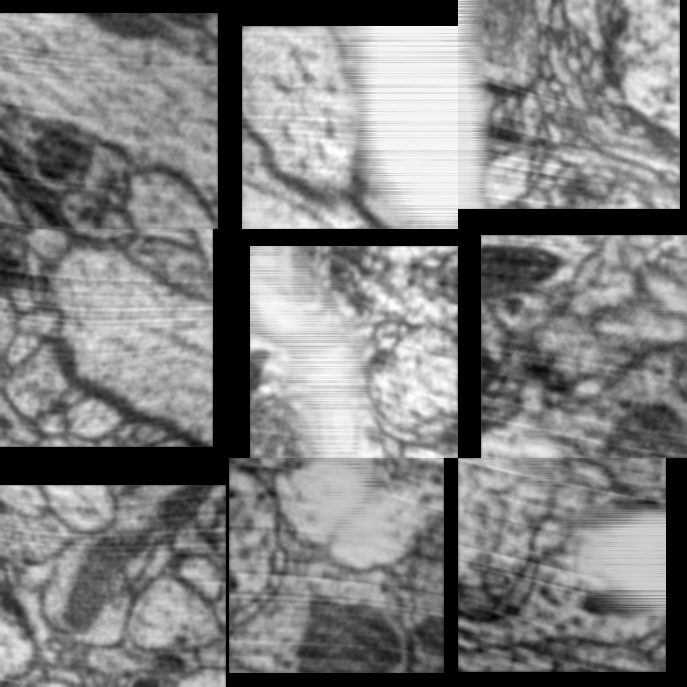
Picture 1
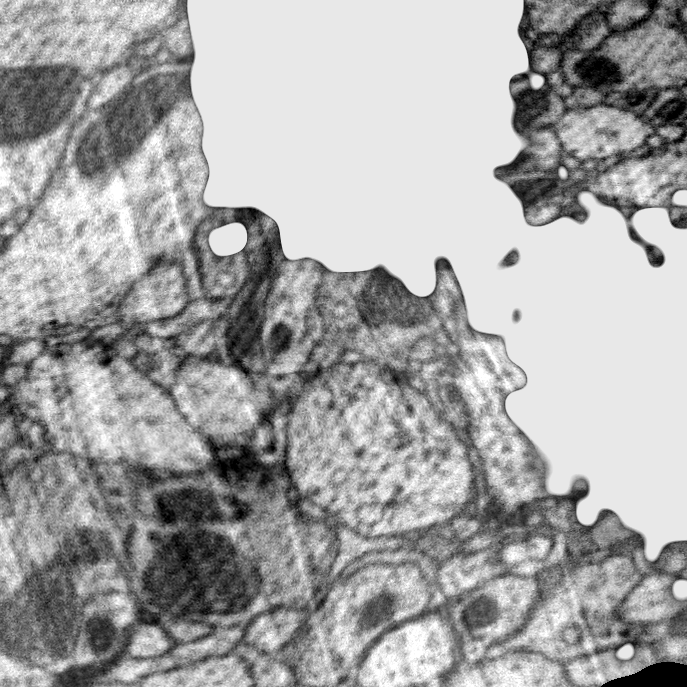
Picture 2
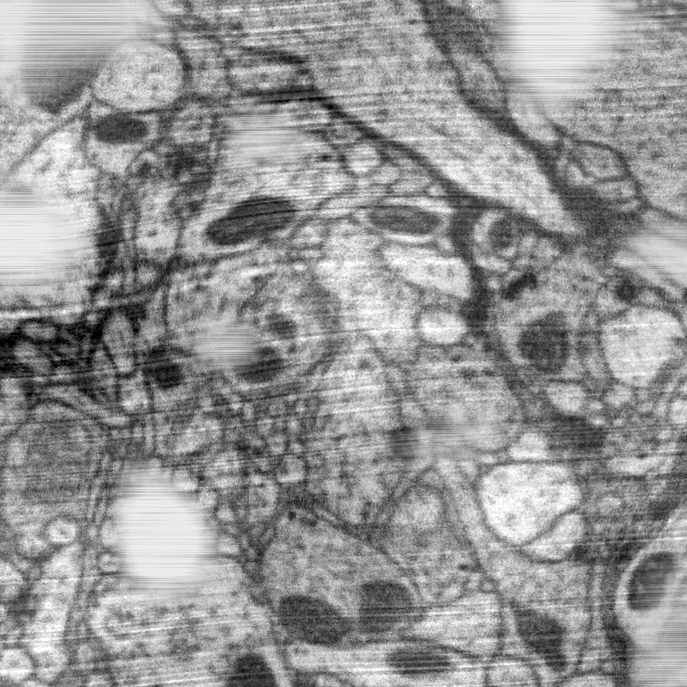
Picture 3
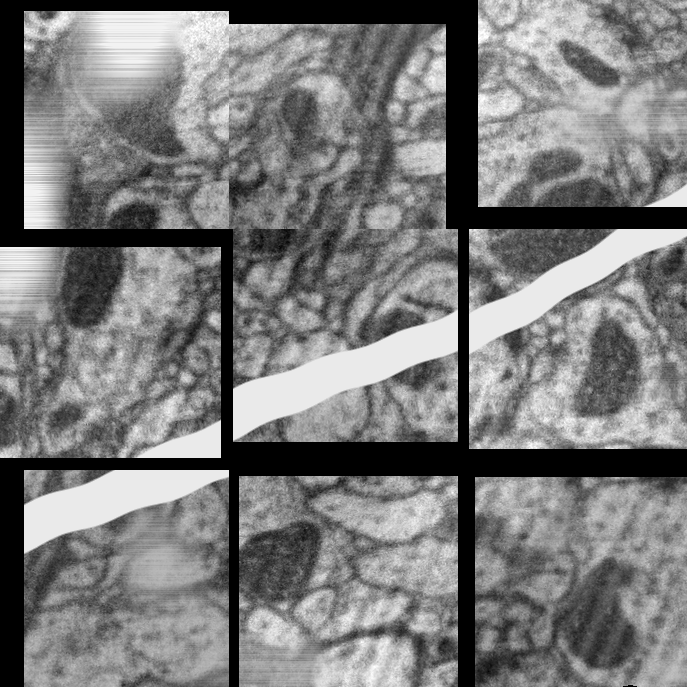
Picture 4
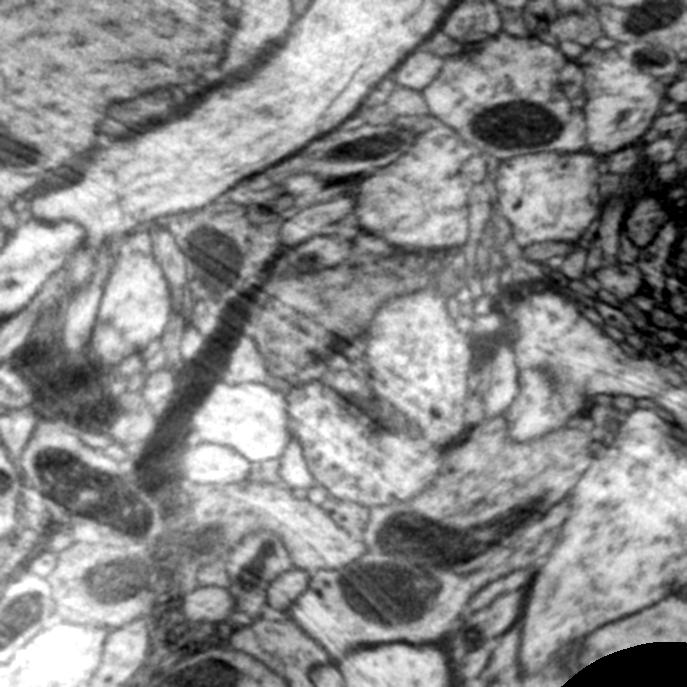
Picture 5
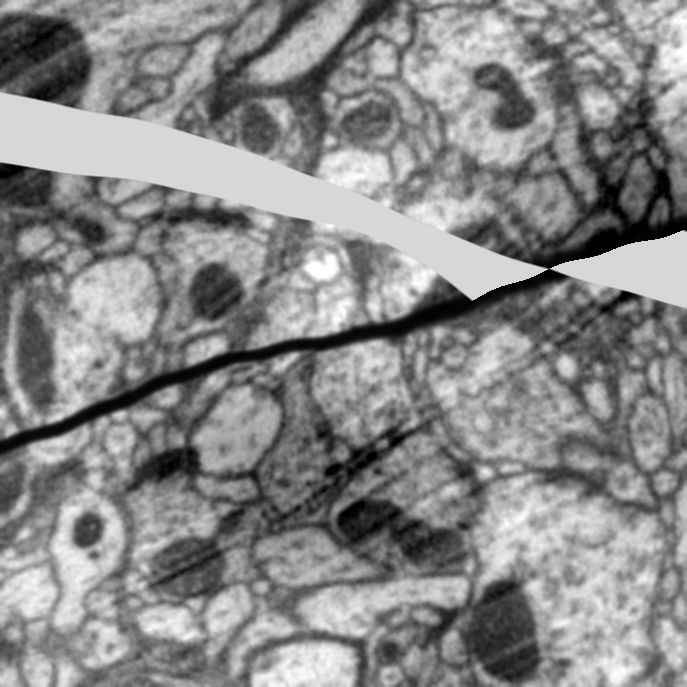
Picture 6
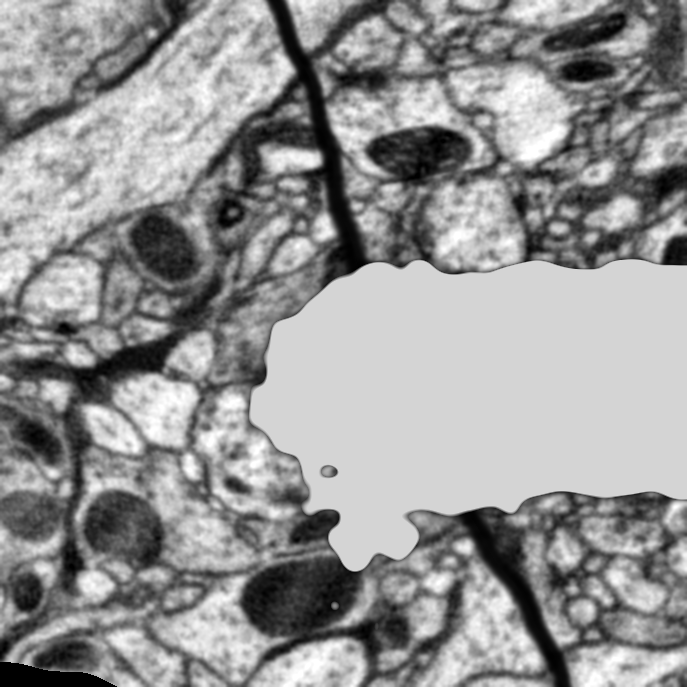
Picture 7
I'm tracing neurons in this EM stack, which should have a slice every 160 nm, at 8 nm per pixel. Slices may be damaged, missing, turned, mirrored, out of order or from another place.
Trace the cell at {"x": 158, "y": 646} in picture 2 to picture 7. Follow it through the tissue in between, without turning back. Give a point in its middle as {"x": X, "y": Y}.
{"x": 96, "y": 586}

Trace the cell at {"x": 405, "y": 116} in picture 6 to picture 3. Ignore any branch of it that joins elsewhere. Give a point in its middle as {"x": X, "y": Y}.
{"x": 345, "y": 204}

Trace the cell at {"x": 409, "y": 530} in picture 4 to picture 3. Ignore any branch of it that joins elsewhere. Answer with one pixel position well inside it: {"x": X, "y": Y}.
{"x": 569, "y": 533}

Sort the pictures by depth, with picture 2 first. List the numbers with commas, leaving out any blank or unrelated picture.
2, 1, 7, 5, 3, 6, 4

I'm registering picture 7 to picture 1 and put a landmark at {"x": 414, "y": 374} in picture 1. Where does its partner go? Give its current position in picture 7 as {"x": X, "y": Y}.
{"x": 483, "y": 238}

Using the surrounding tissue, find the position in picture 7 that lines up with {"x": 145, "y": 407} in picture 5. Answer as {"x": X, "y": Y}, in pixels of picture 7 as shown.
{"x": 82, "y": 362}

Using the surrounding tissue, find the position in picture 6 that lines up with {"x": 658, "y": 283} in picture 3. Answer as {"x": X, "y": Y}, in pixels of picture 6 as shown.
{"x": 66, "y": 251}

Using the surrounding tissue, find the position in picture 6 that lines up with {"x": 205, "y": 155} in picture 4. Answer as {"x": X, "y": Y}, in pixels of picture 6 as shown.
{"x": 103, "y": 218}

